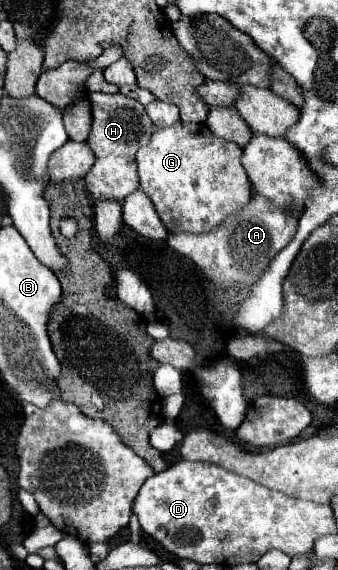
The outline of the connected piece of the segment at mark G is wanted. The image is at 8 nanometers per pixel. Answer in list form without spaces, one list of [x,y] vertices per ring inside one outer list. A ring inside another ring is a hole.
[[[179,122],[153,132],[149,144],[137,152],[139,180],[171,234],[209,232],[251,200],[251,182],[241,166],[241,154],[235,142],[213,136],[205,124]]]

